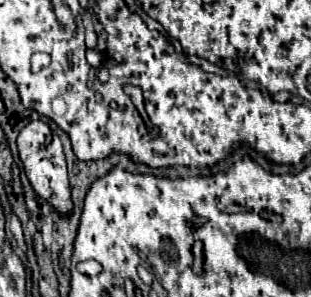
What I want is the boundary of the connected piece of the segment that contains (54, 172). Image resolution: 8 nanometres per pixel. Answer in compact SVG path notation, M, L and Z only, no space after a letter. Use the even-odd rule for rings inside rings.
M30 121L18 135L18 153L34 191L50 205L54 205L58 213L68 215L72 211L72 199L70 199L70 183L66 175L66 159L60 137L52 133L52 129L44 121Z

